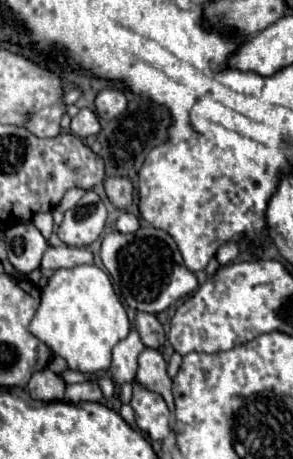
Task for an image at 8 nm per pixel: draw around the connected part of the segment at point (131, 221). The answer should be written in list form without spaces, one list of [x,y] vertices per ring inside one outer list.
[[[123,212],[117,220],[117,230],[123,232],[123,234],[129,234],[129,232],[135,232],[137,228],[141,226],[139,218],[135,214],[129,214],[129,212]]]

